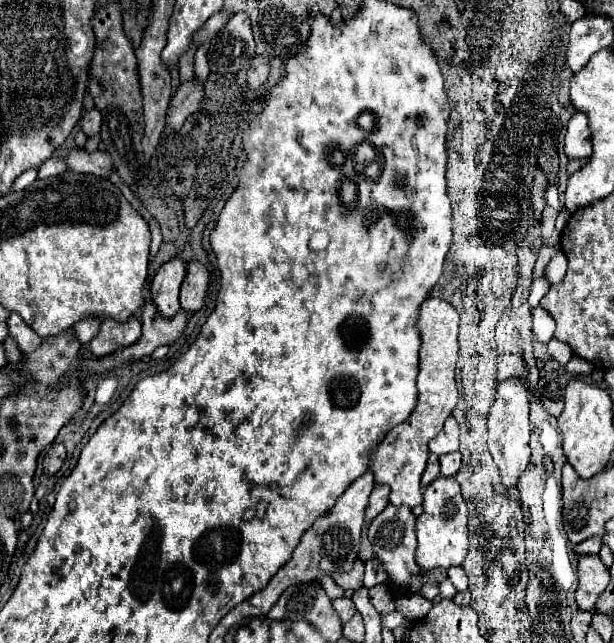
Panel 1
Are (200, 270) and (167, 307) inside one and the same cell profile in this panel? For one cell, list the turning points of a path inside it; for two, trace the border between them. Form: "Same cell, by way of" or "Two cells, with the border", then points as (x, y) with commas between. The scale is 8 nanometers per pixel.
Two cells, with the border (181, 310), (179, 301), (180, 290), (181, 285), (183, 284), (183, 281), (185, 280), (187, 274), (188, 264)

